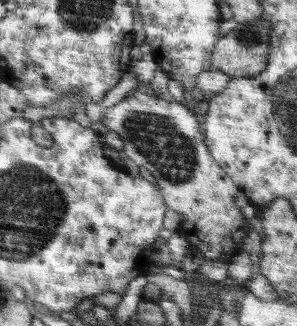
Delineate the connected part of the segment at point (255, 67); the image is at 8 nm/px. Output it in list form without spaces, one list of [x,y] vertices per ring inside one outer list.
[[[262,17],[238,23],[238,26],[218,41],[210,69],[222,71],[238,79],[258,76],[269,65],[270,26],[271,23]]]

